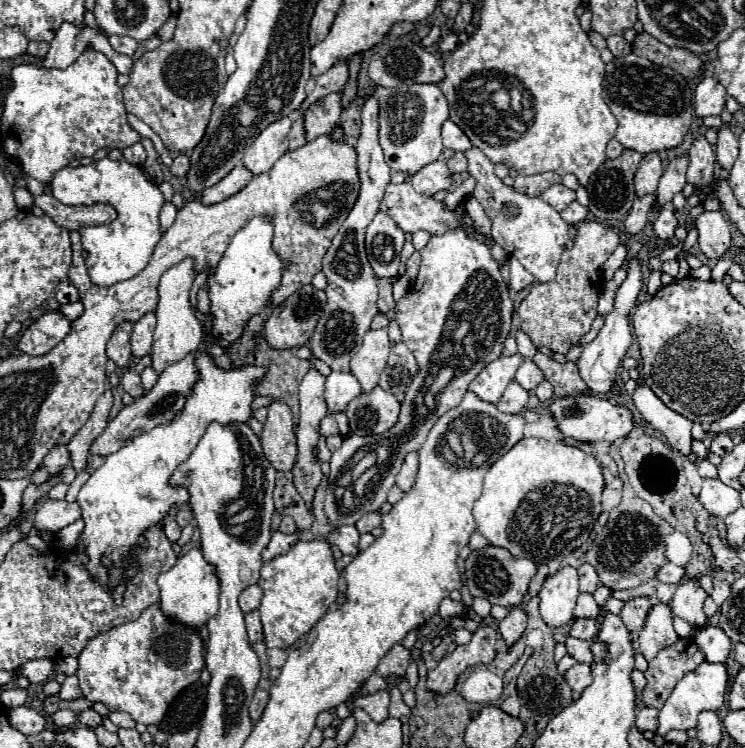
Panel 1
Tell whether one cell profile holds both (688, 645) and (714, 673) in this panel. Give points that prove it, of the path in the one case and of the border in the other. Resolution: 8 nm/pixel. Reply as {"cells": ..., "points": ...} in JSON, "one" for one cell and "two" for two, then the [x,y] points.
{"cells":"two","points":[[659,709],[662,709],[676,684],[688,672],[692,672],[692,670],[695,670],[705,661]]}

